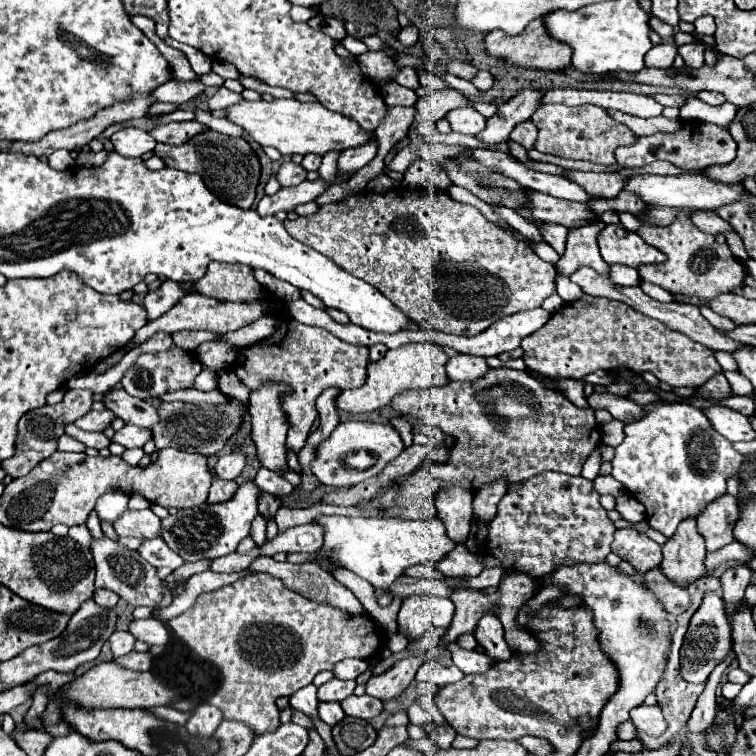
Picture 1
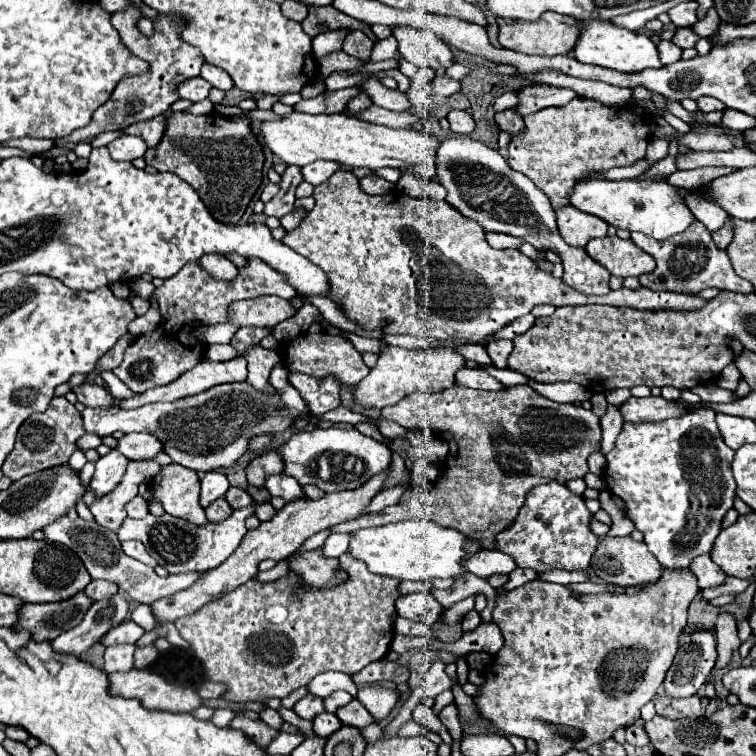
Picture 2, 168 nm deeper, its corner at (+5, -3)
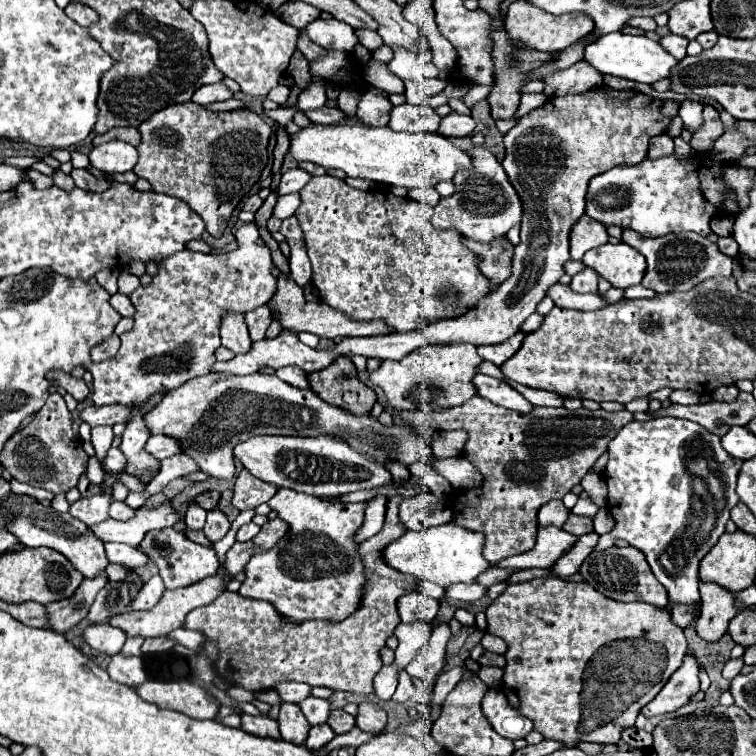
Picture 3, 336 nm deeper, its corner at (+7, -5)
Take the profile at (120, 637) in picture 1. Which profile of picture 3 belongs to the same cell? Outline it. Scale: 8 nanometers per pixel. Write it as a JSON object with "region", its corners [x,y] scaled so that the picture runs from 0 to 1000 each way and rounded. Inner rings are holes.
{"region":[[[148,866],[143,877],[143,893],[153,903],[164,903],[169,909],[185,906],[193,901],[193,888],[190,888],[190,874],[185,866]]]}

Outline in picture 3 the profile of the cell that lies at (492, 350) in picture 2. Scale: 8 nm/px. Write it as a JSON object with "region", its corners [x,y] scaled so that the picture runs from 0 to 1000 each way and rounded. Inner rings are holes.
{"region":[[[683,440],[677,448],[669,448],[667,454],[661,456],[635,456],[632,459],[632,470],[640,475],[640,478],[651,478],[653,483],[664,483],[669,475],[675,475],[690,456],[690,448],[693,443]]]}

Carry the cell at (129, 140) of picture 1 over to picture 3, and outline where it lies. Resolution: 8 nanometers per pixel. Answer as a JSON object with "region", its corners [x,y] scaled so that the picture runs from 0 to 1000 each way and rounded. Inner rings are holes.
{"region":[[[143,187],[122,197],[119,216],[140,229],[167,229],[183,216],[183,200],[167,187]]]}

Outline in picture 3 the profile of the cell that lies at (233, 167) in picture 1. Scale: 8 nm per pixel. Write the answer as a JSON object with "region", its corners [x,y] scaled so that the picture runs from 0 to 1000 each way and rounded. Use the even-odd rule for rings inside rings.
{"region":[[[249,134],[220,142],[217,147],[201,152],[201,157],[185,165],[185,176],[188,176],[188,189],[180,194],[185,210],[177,221],[177,229],[193,237],[204,247],[204,253],[243,263],[259,282],[265,282],[265,287],[272,295],[272,306],[283,313],[291,313],[304,295],[310,276],[341,242],[344,229],[354,216],[352,194],[360,168],[344,152],[328,144],[283,149],[262,136]]]}

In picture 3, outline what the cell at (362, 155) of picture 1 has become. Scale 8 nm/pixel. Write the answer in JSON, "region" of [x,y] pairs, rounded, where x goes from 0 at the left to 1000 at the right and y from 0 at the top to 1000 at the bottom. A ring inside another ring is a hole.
{"region":[[[397,221],[392,224],[384,224],[373,231],[373,239],[370,239],[370,247],[368,247],[368,255],[370,258],[378,258],[378,255],[394,255],[407,239],[413,237],[413,231]]]}

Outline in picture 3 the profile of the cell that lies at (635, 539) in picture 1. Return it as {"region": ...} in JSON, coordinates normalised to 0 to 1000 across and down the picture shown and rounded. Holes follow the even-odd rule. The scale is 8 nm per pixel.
{"region":[[[807,724],[802,729],[783,729],[775,742],[767,750],[767,761],[775,771],[788,776],[796,787],[815,792],[815,795],[854,795],[868,803],[884,800],[884,784],[878,782],[878,774],[862,761],[857,742],[849,729],[839,724]]]}

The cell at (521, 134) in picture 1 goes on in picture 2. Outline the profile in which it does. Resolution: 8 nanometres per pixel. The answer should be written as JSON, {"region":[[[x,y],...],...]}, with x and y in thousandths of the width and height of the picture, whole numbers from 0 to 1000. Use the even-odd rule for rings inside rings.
{"region":[[[669,144],[669,147],[656,149],[656,163],[664,173],[672,173],[675,179],[688,176],[693,171],[693,160],[690,160],[690,155],[685,155],[683,144]]]}

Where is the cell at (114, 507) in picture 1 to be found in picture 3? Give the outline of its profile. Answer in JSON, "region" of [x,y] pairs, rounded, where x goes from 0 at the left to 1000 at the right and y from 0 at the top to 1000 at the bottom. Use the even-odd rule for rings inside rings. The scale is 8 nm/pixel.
{"region":[[[148,591],[148,594],[143,597],[143,602],[140,602],[140,607],[138,607],[132,615],[135,615],[138,628],[146,628],[146,626],[156,626],[156,623],[161,623],[161,620],[164,620],[164,612],[167,612],[167,607],[164,607],[161,597]]]}

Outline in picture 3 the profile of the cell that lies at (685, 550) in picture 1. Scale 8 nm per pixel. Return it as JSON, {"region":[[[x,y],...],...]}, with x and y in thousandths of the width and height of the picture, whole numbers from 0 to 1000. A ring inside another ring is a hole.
{"region":[[[720,763],[720,766],[696,769],[696,771],[688,771],[688,774],[672,774],[669,782],[659,792],[653,792],[648,798],[648,803],[643,806],[643,816],[646,816],[643,835],[651,837],[651,840],[664,843],[669,848],[669,853],[672,853],[672,861],[667,864],[669,880],[667,880],[667,896],[664,896],[664,914],[667,914],[672,930],[675,930],[675,935],[680,935],[688,946],[698,948],[706,956],[706,967],[717,970],[720,978],[733,978],[733,980],[743,983],[746,988],[765,988],[765,983],[770,983],[770,980],[817,983],[823,964],[839,959],[839,954],[841,954],[844,943],[849,940],[849,935],[857,927],[862,927],[862,922],[878,909],[878,903],[899,882],[905,866],[910,864],[905,837],[886,816],[889,803],[892,803],[892,798],[886,798],[884,803],[865,803],[865,800],[857,800],[852,795],[820,798],[820,795],[799,790],[796,784],[791,784],[778,771],[757,771],[757,769],[738,766],[738,763]]]}

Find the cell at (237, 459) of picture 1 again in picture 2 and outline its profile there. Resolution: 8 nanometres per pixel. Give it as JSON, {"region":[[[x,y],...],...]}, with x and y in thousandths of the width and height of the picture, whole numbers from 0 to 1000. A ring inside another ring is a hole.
{"region":[[[280,623],[280,626],[272,626],[265,636],[265,668],[272,671],[278,668],[278,663],[286,663],[288,657],[294,657],[299,649],[302,649],[302,631],[291,623]]]}

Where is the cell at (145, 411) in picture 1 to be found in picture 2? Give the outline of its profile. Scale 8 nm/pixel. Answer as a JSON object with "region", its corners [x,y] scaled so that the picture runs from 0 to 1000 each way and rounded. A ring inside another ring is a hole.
{"region":[[[127,507],[103,509],[95,517],[98,517],[101,528],[114,538],[146,538],[146,536],[151,536],[148,522],[138,512],[127,509]]]}

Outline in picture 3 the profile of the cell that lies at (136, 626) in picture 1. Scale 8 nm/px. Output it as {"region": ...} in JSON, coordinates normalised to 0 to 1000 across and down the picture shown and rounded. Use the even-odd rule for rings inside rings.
{"region":[[[135,824],[135,827],[119,827],[111,835],[111,845],[122,858],[135,861],[140,866],[151,866],[164,856],[169,840],[161,832],[148,829],[146,824]]]}

